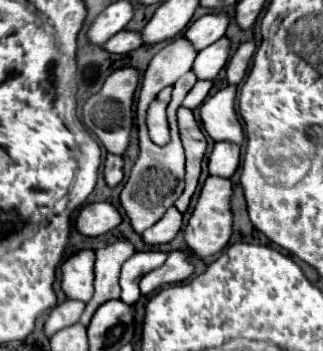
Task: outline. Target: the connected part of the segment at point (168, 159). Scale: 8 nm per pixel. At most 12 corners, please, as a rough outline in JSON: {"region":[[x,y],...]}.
{"region":[[138,101],[140,155],[120,193],[142,233],[184,191],[182,145],[156,145]]}

